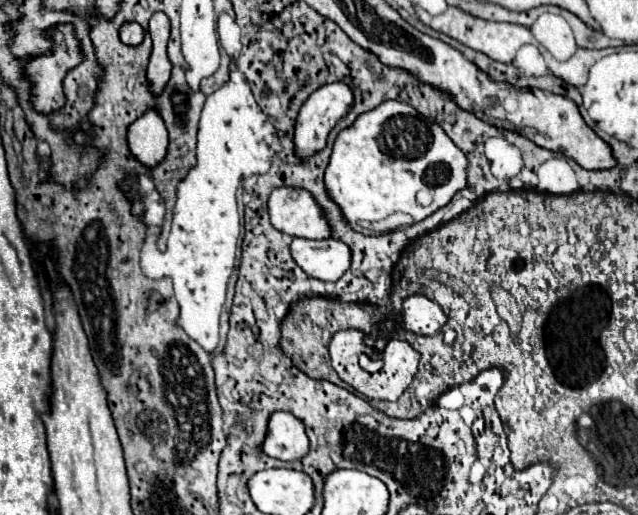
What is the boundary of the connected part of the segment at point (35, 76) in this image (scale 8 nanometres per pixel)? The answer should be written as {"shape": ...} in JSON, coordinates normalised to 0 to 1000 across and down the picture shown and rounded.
{"shape":[[[92,49],[86,60],[83,60],[83,80],[86,80],[86,99],[83,107],[74,107],[74,111],[61,111],[61,115],[52,115],[45,126],[42,126],[42,146],[45,153],[55,161],[55,173],[52,173],[52,208],[64,219],[80,219],[86,212],[96,212],[99,200],[102,200],[102,184],[99,184],[99,150],[108,134],[114,134],[118,126],[127,122],[127,95],[124,95],[124,80],[118,76],[114,68],[114,52],[111,49]]]}

